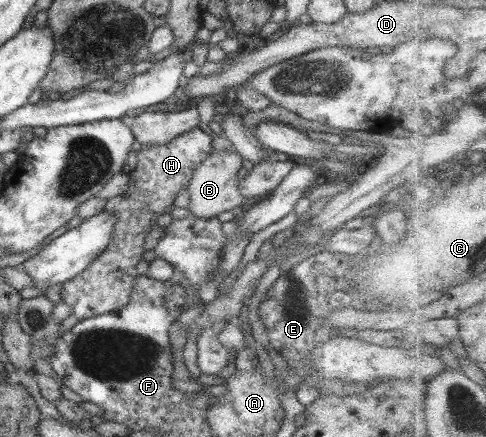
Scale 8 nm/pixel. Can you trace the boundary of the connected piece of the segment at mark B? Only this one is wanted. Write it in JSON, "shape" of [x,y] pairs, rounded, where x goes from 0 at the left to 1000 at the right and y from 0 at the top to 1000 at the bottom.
{"shape":[[[434,341],[426,350],[422,364],[399,387],[383,428],[389,449],[383,481],[389,483],[393,499],[426,501],[471,481],[490,485],[508,469],[504,451],[488,432],[488,391],[498,382],[498,364],[500,359],[484,341],[475,346]]]}

